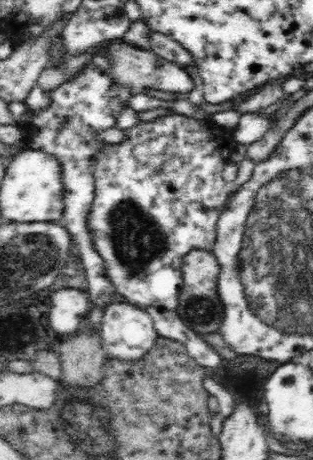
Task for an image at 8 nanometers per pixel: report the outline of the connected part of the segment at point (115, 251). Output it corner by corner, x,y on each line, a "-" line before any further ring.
169,111
167,116
161,116
161,118
155,118
153,122
142,122
141,124
132,127
131,129
125,129
126,140
120,144
106,145
103,152
99,154
99,160
96,161
96,196
93,198
92,209
89,210
89,226
92,231
93,243
96,246
96,250
100,252
101,258
105,259
105,266
107,266
107,276
109,281
115,285
115,292
122,294
128,303
140,307
143,310
147,310
153,324
159,331
161,337
177,339
183,343
183,347
188,349
188,353
194,358
199,366
211,367
215,371
221,366
221,356
211,345
209,345
207,339
204,338
204,334
200,331
193,330
192,327
187,325
179,313
177,313
177,306
180,305
180,292
184,286
183,277
181,276
181,262
184,257
193,250
212,250
216,242
217,236
217,222
218,218
225,210
230,193
228,191
229,184
223,179
223,167
227,165
230,159
221,159
219,162
213,159
213,154
223,155
224,148
221,150
196,150
201,146
207,146
207,134
213,133
217,140
218,135
221,136
221,128
215,126
212,122
212,116
209,119
204,119
202,122
200,118
188,118
184,113

